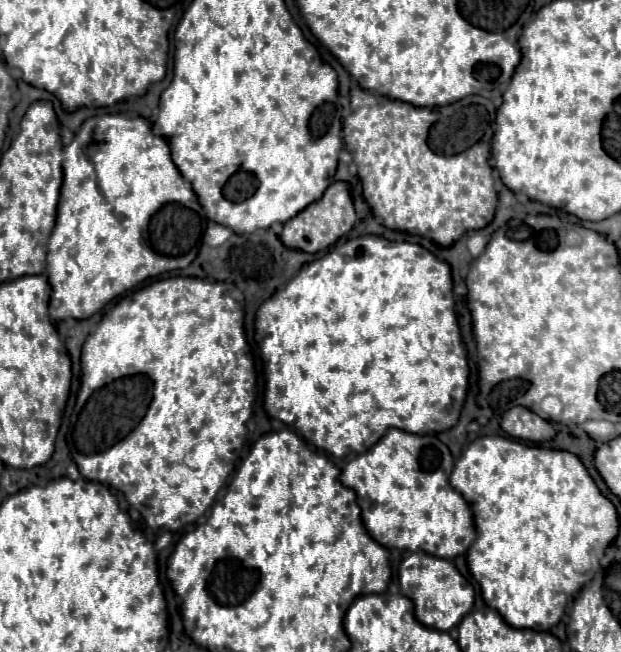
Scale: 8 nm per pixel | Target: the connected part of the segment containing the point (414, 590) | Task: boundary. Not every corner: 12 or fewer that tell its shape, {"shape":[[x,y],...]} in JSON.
{"shape":[[415,551],[401,563],[403,595],[423,625],[449,631],[475,589],[451,561]]}

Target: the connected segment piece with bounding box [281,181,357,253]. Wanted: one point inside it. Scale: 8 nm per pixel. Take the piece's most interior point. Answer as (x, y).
(320, 224)

